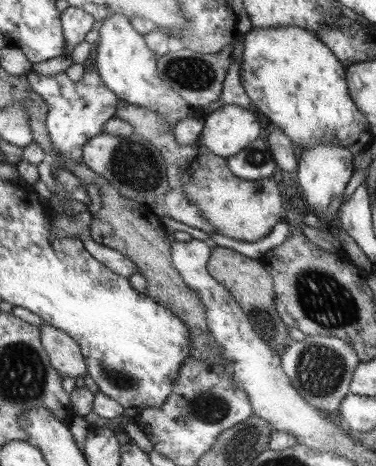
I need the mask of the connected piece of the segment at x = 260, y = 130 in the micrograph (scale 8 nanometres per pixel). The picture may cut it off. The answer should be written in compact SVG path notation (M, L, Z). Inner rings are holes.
M225 104L204 116L200 142L218 156L238 155L252 141L264 136L264 124L256 111Z

